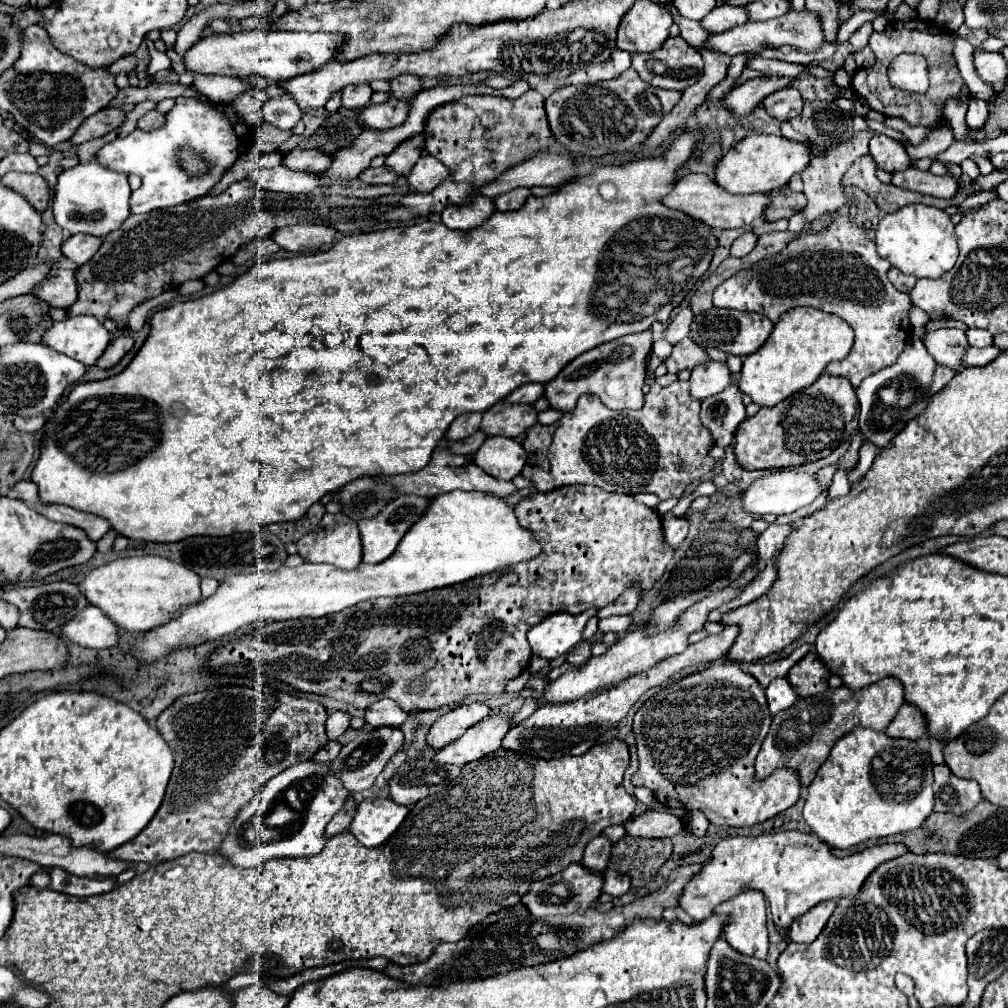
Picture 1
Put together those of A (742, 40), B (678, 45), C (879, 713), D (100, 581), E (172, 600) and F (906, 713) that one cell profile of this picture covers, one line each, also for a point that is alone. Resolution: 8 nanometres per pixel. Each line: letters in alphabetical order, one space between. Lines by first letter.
A
B
C
D E
F

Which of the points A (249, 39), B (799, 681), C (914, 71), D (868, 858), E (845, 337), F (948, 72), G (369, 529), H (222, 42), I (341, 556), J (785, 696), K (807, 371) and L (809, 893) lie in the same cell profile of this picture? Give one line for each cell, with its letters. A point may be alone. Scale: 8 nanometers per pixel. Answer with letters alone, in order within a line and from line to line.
A H
B
C
D L
E K
F
G
I
J

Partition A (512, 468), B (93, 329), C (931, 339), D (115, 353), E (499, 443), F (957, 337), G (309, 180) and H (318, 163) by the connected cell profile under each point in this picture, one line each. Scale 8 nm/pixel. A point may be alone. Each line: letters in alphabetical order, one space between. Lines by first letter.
A E
B
C F
D
G
H

